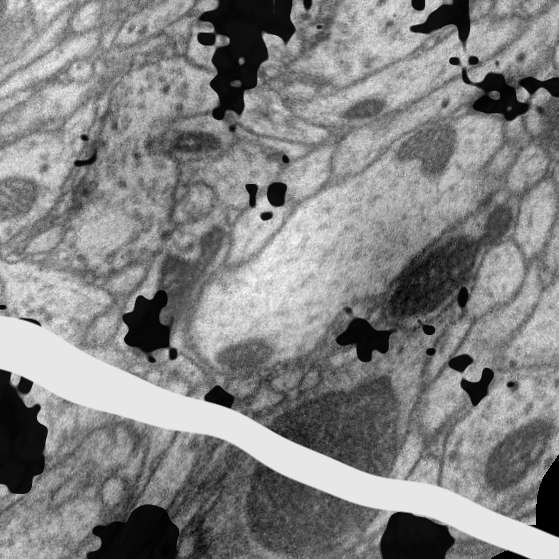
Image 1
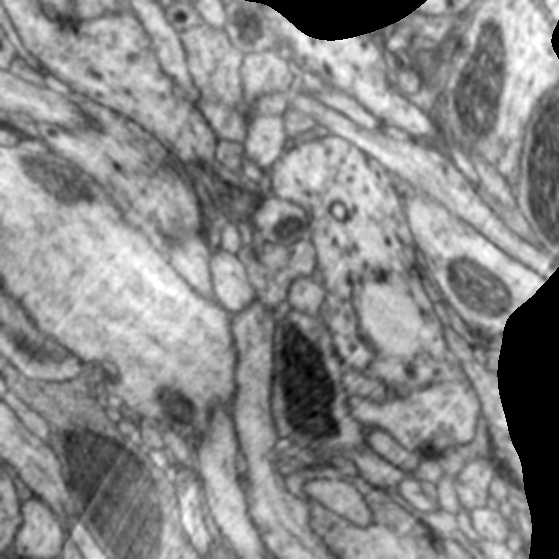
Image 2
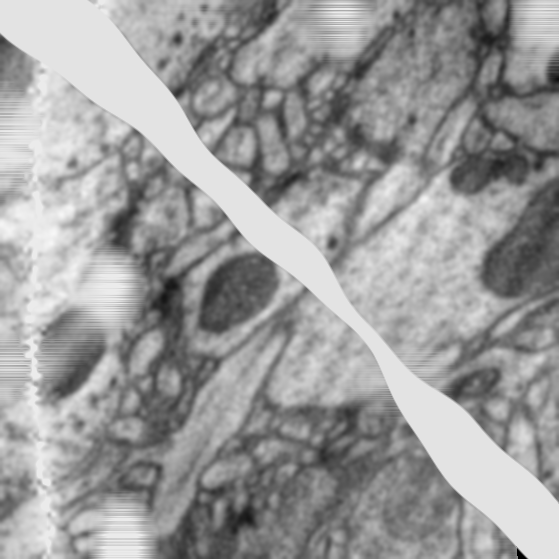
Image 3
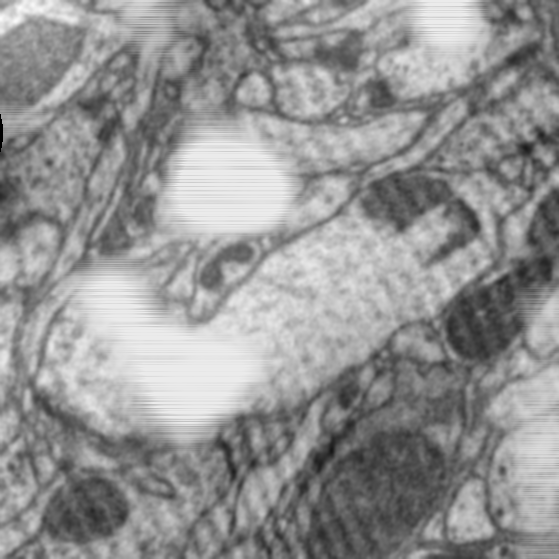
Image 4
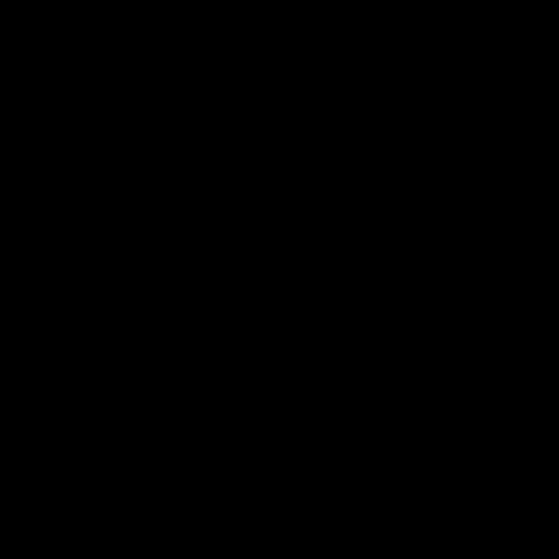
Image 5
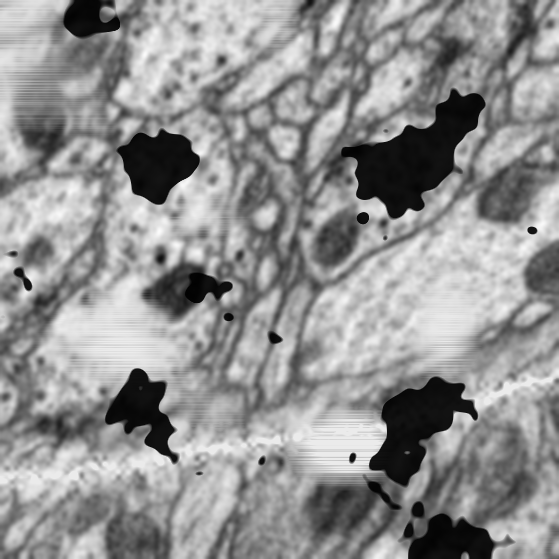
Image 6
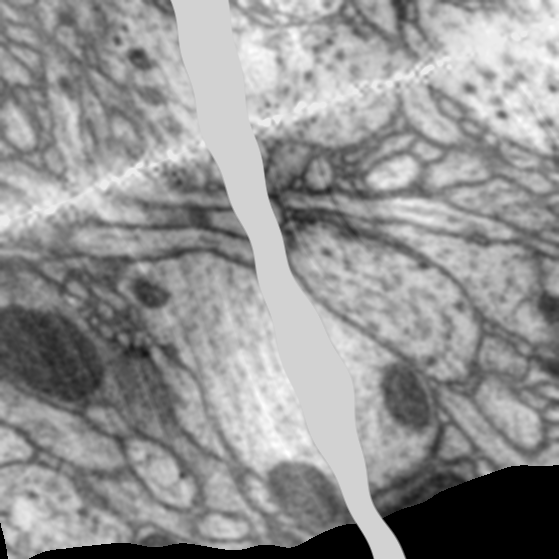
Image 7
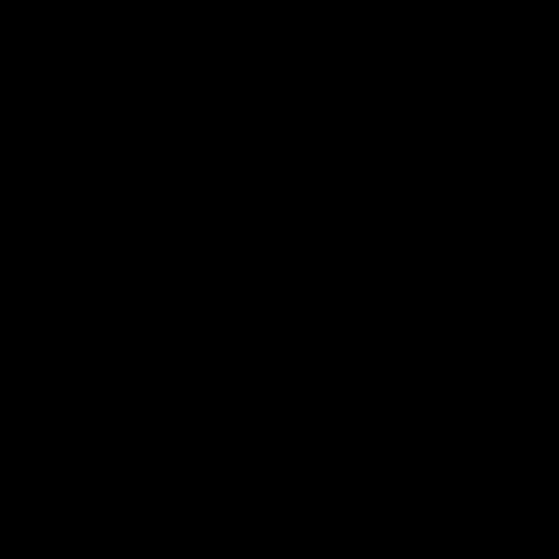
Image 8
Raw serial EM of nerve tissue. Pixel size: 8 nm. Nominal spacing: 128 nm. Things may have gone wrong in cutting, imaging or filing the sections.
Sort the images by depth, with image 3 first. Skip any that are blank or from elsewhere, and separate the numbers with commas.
3, 6, 7, 2, 1, 4

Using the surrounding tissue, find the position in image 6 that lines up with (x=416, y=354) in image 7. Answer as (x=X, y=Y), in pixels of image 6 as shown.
(x=452, y=180)

